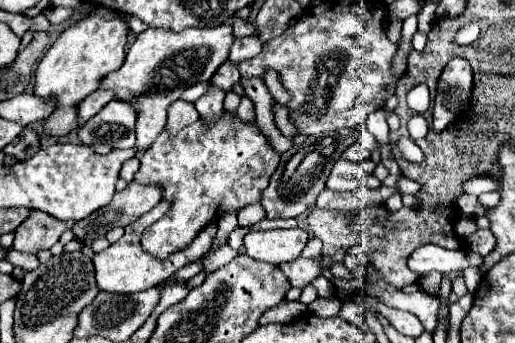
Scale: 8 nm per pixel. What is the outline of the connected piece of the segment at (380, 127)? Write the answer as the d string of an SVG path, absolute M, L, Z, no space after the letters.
M376 110L376 112L368 114L366 128L368 128L368 132L370 132L370 134L372 134L380 144L382 144L382 148L386 148L390 128L388 128L388 124L386 124L386 116L384 116L382 110Z

